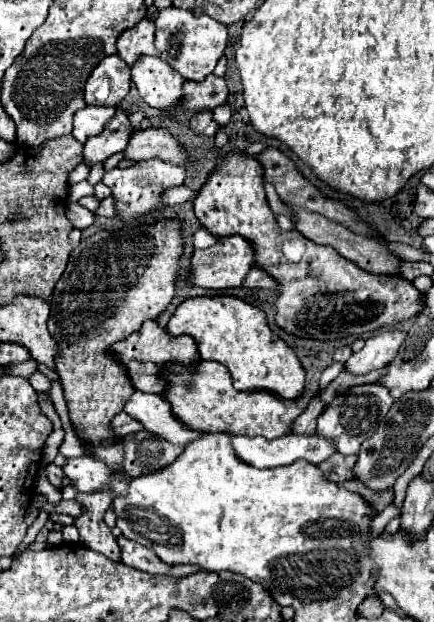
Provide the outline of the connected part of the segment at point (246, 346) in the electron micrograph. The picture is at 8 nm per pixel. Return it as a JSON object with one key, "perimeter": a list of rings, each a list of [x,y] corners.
{"perimeter":[[[214,296],[214,298],[190,298],[180,304],[180,308],[170,318],[166,330],[170,334],[190,334],[198,344],[198,354],[202,360],[214,360],[228,368],[234,388],[236,390],[266,390],[272,394],[278,394],[286,400],[296,400],[304,392],[304,368],[294,354],[292,348],[288,348],[266,324],[266,316],[262,310],[246,304],[240,298],[234,296]]]}

